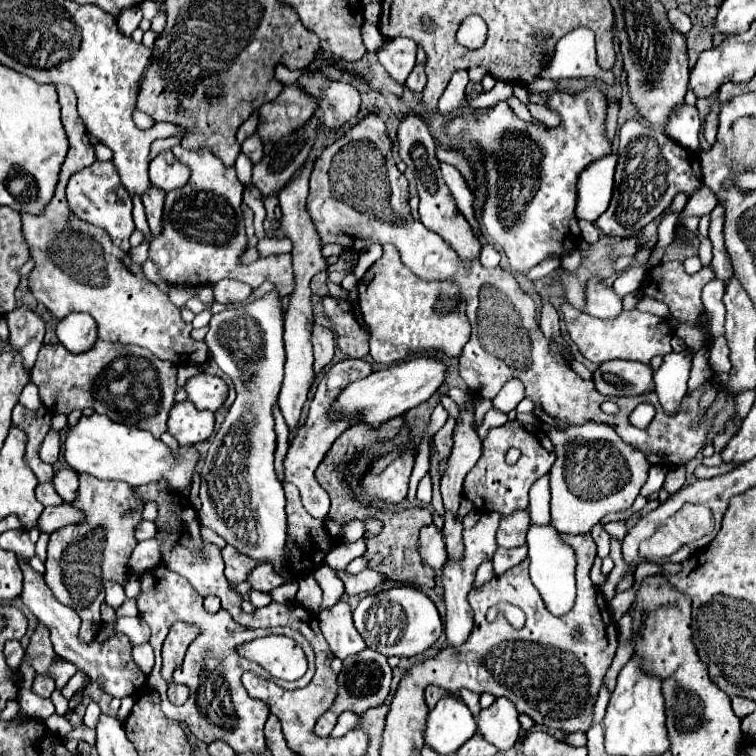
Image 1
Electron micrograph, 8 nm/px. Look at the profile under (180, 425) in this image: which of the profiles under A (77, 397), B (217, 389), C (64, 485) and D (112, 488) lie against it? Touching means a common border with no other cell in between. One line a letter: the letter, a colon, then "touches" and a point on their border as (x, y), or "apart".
A: touches (168, 417)
B: touches (197, 408)
C: apart
D: apart

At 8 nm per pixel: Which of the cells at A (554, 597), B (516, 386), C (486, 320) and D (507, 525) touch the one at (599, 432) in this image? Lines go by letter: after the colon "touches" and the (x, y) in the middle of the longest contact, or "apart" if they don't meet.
A: touches (556, 529)
B: apart
C: touches (602, 423)
D: apart

